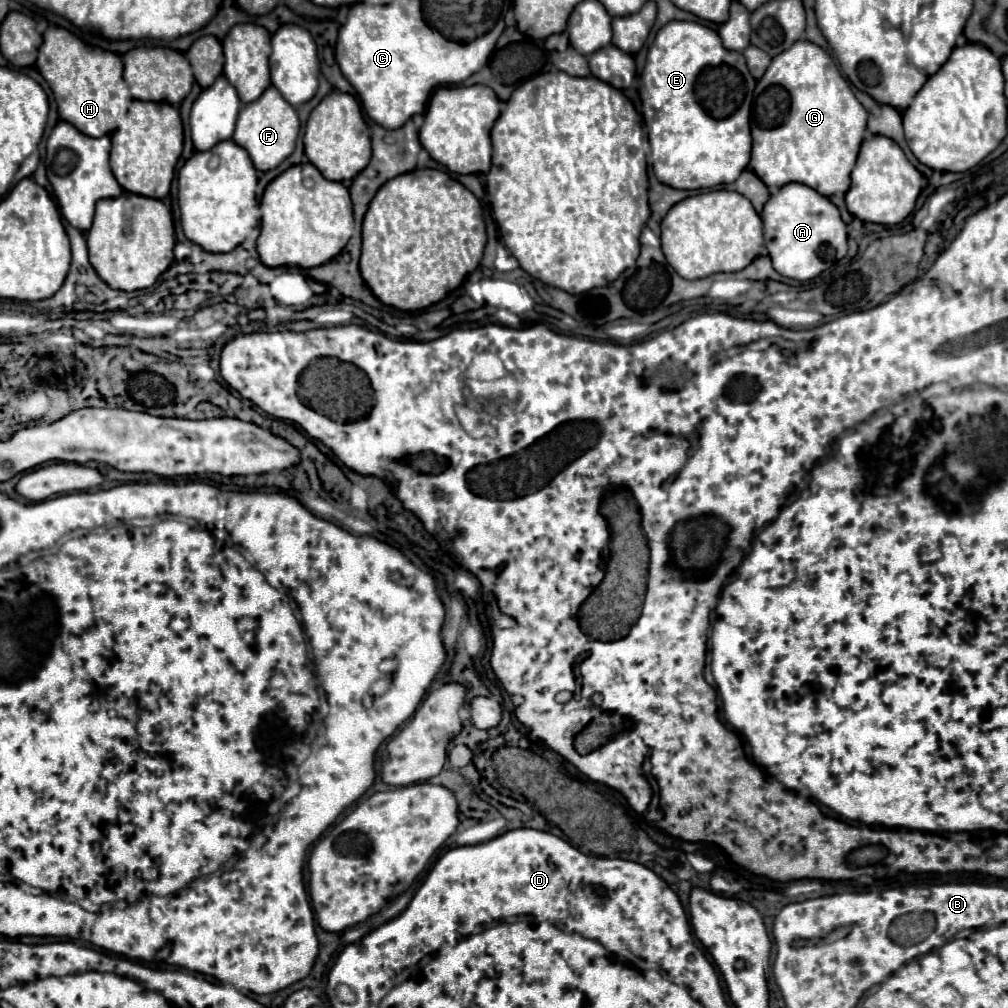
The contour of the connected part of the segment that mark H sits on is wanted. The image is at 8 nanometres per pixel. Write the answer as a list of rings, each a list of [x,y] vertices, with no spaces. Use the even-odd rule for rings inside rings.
[[[49,26],[45,30],[35,65],[53,90],[61,120],[91,138],[107,136],[121,126],[127,118],[127,108],[135,100],[123,80],[123,56],[121,59],[113,52],[91,48],[63,28]]]

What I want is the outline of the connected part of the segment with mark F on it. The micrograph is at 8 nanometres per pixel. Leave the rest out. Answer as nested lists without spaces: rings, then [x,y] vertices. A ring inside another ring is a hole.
[[[269,86],[261,94],[261,98],[257,98],[251,104],[245,104],[243,110],[239,112],[233,142],[247,150],[257,170],[267,172],[277,168],[295,150],[297,134],[299,134],[299,118],[295,108],[279,94],[279,90],[275,90],[275,86]]]

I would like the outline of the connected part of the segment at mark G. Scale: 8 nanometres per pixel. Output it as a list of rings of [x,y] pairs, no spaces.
[[[799,40],[795,42],[795,46],[791,46],[791,50],[777,54],[765,76],[757,82],[751,114],[753,154],[749,168],[759,176],[759,180],[769,188],[769,192],[777,192],[789,182],[805,184],[817,190],[821,196],[847,192],[851,186],[849,176],[855,166],[865,128],[867,110],[863,110],[863,106],[855,98],[847,80],[837,70],[833,58],[813,42]]]

